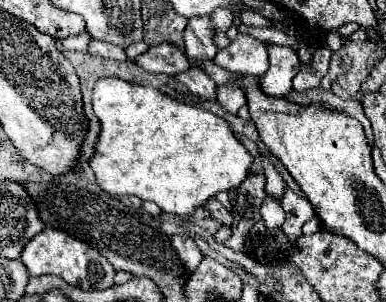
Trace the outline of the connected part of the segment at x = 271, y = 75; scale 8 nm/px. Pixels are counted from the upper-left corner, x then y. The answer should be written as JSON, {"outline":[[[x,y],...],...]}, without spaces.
{"outline":[[[272,44],[268,48],[268,60],[270,60],[270,68],[258,80],[258,86],[264,90],[266,96],[286,98],[290,94],[290,90],[292,90],[292,78],[300,70],[298,54],[290,46]]]}

